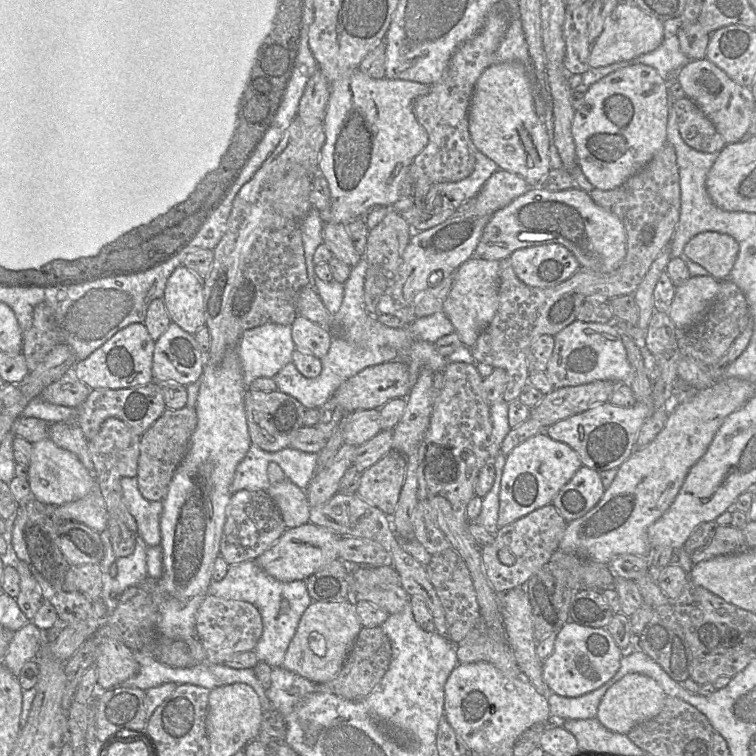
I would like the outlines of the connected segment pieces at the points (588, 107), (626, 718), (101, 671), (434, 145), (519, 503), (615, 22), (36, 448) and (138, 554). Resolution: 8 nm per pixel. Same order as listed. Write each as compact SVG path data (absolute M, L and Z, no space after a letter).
M635 64L616 70L594 83L584 94L581 106L575 110L572 122L572 136L575 143L578 166L595 189L612 190L621 186L628 178L642 169L654 155L667 143L667 122L669 112L669 82L651 66Z
M629 673L606 691L599 704L596 718L608 730L627 734L635 726L656 717L662 710L666 697L654 679L639 673Z
M113 639L103 641L99 645L94 666L100 690L121 686L126 680L137 675L140 670L133 651Z
M504 2L495 3L486 15L479 32L462 43L453 53L441 78L430 85L426 95L419 96L413 104L413 112L418 122L428 134L427 146L414 158L410 166L410 176L417 181L426 176L433 184L458 182L467 178L476 162L475 147L468 127L468 112L474 86L481 73L495 64L498 49L509 25L517 18L517 8L512 10Z
M545 430L517 445L507 456L499 493L497 528L502 528L552 502L582 462L567 444L550 438Z
M621 1L607 18L604 29L592 44L588 63L591 68L627 61L658 48L664 40L663 22L637 6Z
M50 437L32 443L28 482L32 497L45 504L61 505L85 497L99 485L94 475L69 450L57 446Z
M102 531L100 538L104 546L104 556L98 564L102 573L103 600L108 614L118 605L118 600L125 589L138 586L148 578L147 545L143 538L136 534L135 550L126 557L114 554L108 532Z

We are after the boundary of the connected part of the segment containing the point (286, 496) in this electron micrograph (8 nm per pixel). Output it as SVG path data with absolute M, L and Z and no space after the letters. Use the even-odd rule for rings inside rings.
M286 478L271 484L267 493L279 508L287 529L309 522L311 506L304 489Z

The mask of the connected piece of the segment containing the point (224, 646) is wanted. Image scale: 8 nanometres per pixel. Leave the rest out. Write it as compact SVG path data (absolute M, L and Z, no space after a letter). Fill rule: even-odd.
M207 595L196 614L196 631L209 664L223 664L235 655L253 651L263 632L258 608L246 601Z

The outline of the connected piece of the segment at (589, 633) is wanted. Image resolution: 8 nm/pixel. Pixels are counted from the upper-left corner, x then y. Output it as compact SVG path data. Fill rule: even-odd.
M568 621L558 631L554 650L542 662L542 676L553 693L578 697L598 689L618 671L622 650L605 627L592 628Z

